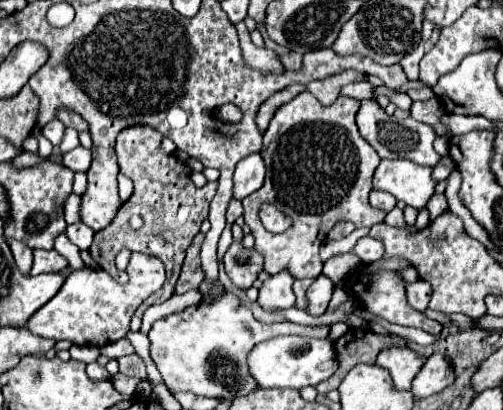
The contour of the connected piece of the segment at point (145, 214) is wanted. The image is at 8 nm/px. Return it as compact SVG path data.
M145 125L129 127L119 133L117 145L115 145L119 172L133 181L135 189L133 189L133 195L129 197L129 201L125 201L121 205L115 219L105 229L95 233L93 245L89 249L89 253L97 261L97 265L124 285L128 281L128 275L126 273L126 278L123 279L123 271L119 271L115 267L115 257L121 249L153 253L151 251L153 247L173 247L173 259L163 257L163 263L167 269L165 287L161 287L161 291L157 291L153 297L145 299L145 305L141 305L135 311L135 315L131 319L133 333L139 331L141 317L149 305L163 303L173 295L175 283L177 283L177 277L180 275L181 265L185 259L185 251L191 245L193 237L199 233L203 219L207 219L209 203L217 191L217 183L211 183L211 181L205 183L201 189L197 189L191 180L191 169L187 167L187 164L181 163L173 155L165 155L159 149L161 139L163 137L159 131L155 131L153 127L145 127Z

